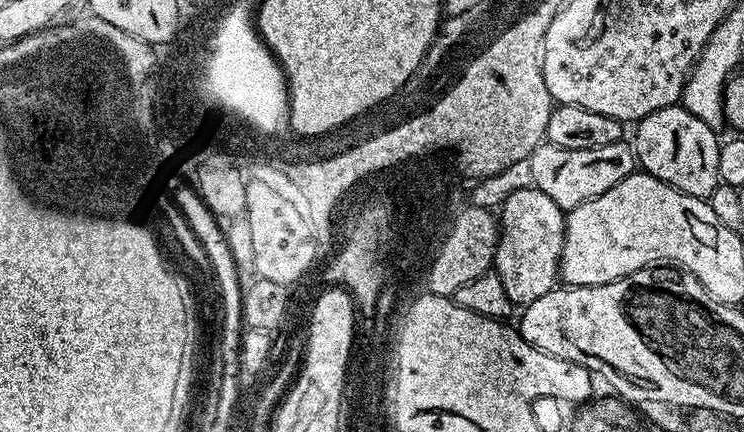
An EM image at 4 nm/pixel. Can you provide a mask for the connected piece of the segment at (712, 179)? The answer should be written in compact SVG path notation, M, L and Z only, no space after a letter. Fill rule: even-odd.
M672 104L669 108L654 110L654 114L646 114L646 118L639 120L635 128L634 151L643 171L674 186L679 192L701 198L711 196L721 183L718 174L721 137L716 137L717 129L702 122L702 118L690 114L690 110L680 104Z

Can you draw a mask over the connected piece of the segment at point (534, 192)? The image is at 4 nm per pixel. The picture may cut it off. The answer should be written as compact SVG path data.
M534 186L514 190L499 206L494 271L498 274L498 278L502 278L502 287L506 289L506 295L510 297L513 306L534 302L534 298L542 298L542 294L557 287L560 255L564 245L565 215L565 209L560 208L558 202L554 202L554 198L542 194L542 190Z

